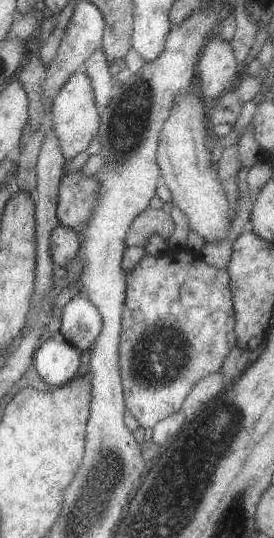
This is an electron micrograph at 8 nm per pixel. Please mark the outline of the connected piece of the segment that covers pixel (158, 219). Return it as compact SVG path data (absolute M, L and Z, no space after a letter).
M144 209L140 215L134 217L134 221L130 223L128 227L128 233L124 237L124 243L128 247L134 247L134 245L146 245L146 241L150 239L152 233L160 235L162 239L170 239L174 231L174 223L170 219L168 213L164 213L162 209Z

